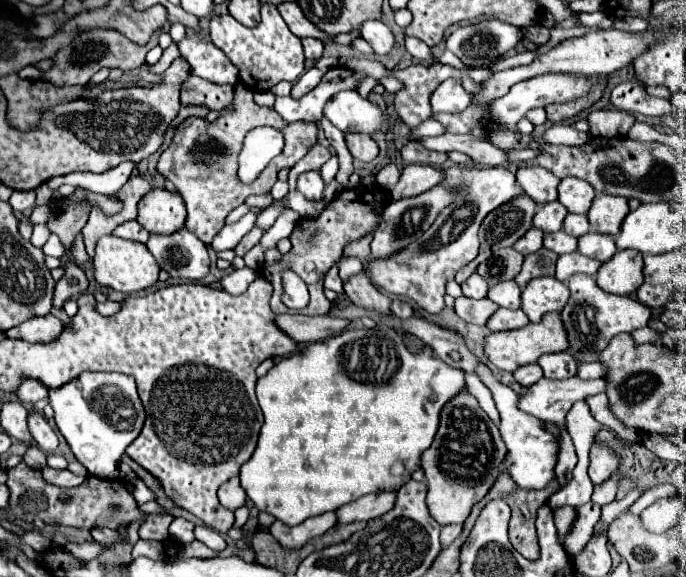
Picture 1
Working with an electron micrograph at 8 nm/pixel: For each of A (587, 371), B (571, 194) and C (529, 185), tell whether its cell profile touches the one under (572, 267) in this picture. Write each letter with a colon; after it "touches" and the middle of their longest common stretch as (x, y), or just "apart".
A: apart
B: apart
C: apart

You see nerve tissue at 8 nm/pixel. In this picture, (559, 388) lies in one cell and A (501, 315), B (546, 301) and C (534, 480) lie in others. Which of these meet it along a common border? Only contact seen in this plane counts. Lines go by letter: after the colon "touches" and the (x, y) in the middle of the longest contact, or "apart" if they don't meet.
A: apart
B: apart
C: touches (527, 413)

